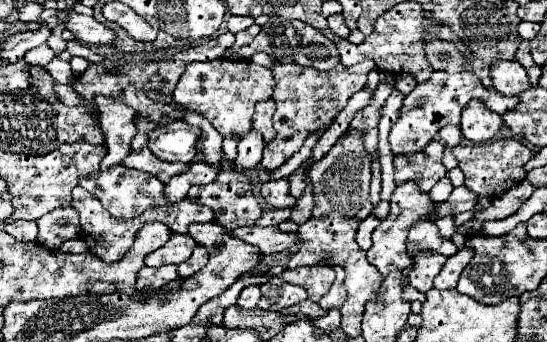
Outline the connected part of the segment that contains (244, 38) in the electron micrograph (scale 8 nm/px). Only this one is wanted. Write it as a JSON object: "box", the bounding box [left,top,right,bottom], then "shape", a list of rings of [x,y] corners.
{"box":[230,23,260,51],"shape":[[[254,23],[252,27],[248,27],[248,31],[238,33],[238,35],[236,35],[236,43],[234,43],[234,47],[230,47],[230,51],[238,51],[242,45],[250,43],[258,33],[260,33],[260,25],[256,25],[256,23]]]}

